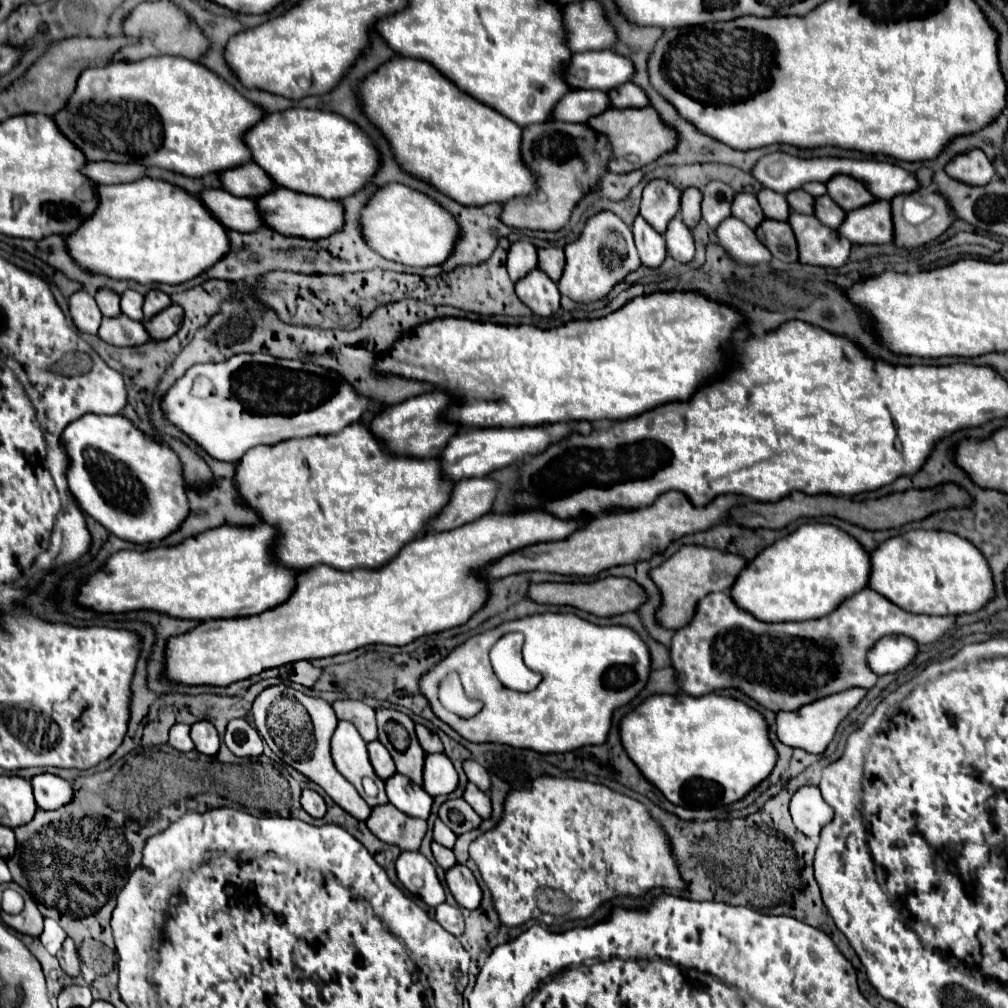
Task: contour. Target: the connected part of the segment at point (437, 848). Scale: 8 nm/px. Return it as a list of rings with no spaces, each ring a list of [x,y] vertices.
[[[432,842],[432,852],[434,852],[436,862],[438,862],[444,870],[448,870],[448,868],[452,868],[452,866],[456,864],[454,852],[448,850],[448,848],[444,848],[444,846],[440,846],[440,844],[436,844],[436,842]]]

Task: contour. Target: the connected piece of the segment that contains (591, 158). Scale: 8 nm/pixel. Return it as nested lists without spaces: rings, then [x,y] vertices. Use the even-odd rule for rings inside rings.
[[[556,120],[530,124],[522,130],[520,146],[524,166],[536,176],[536,186],[532,194],[524,198],[514,198],[502,204],[500,220],[510,228],[528,230],[560,230],[580,196],[598,184],[598,178],[606,172],[608,164],[608,140],[596,136],[586,124],[564,124]]]

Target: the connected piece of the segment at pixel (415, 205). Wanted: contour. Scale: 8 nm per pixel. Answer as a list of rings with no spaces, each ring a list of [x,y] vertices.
[[[386,184],[378,188],[360,212],[360,232],[366,244],[382,258],[400,264],[442,264],[452,252],[458,228],[450,212],[440,210],[438,204],[422,192],[410,190],[402,184]]]

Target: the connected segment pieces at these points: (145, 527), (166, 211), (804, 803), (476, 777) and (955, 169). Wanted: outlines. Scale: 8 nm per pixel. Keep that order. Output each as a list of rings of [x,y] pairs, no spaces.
[[[86,414],[62,432],[62,446],[70,466],[66,480],[80,508],[118,538],[146,544],[172,534],[188,516],[178,456],[146,438],[124,416]]]
[[[140,178],[128,184],[98,186],[96,194],[98,206],[94,214],[84,220],[78,230],[64,236],[68,256],[86,272],[102,274],[112,280],[134,280],[138,284],[182,284],[204,272],[204,268],[216,264],[216,260],[228,252],[228,230],[218,224],[214,216],[208,216],[208,210],[196,200],[196,196],[178,186],[162,180]]]
[[[802,786],[790,802],[790,814],[794,820],[794,826],[804,832],[806,836],[812,836],[812,840],[818,840],[820,830],[832,820],[834,810],[824,802],[818,786]]]
[[[466,760],[464,762],[464,772],[466,772],[468,780],[472,784],[476,784],[482,792],[490,792],[490,786],[492,786],[490,776],[488,776],[488,772],[476,760]]]
[[[974,148],[966,154],[954,156],[946,164],[946,174],[966,184],[984,186],[994,178],[994,168],[992,162],[986,158],[986,154],[980,148]]]

